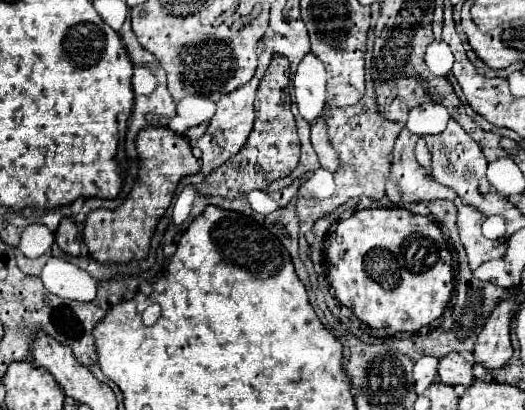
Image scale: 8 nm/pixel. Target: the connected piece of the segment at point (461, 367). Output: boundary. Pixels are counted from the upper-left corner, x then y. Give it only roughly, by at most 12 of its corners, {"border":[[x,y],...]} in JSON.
{"border":[[458,353],[440,359],[442,383],[468,387],[474,381],[472,365]]}

